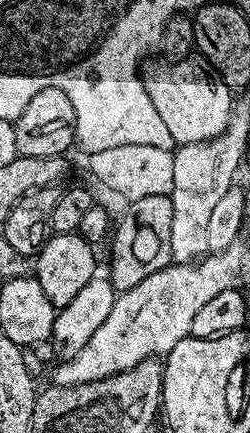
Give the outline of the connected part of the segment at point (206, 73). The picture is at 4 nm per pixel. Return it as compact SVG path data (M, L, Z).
M192 52L179 61L160 60L152 66L144 65L141 70L143 90L149 92L153 108L157 108L169 136L176 144L204 142L223 133L231 115L233 92L221 80L221 76L209 64L209 60L198 52Z

